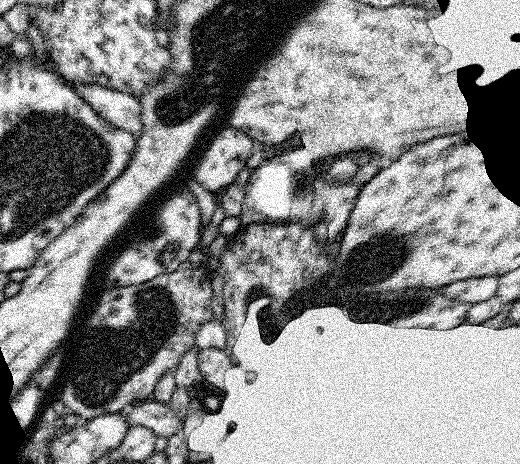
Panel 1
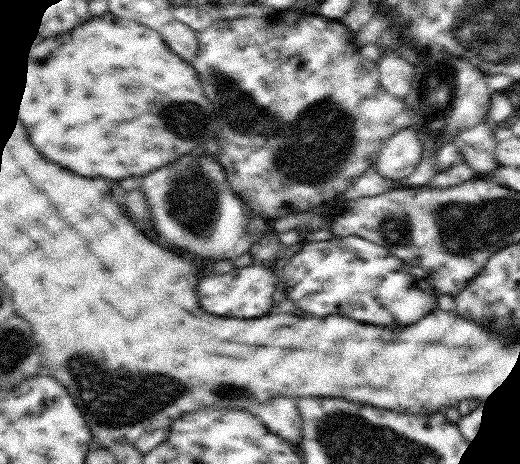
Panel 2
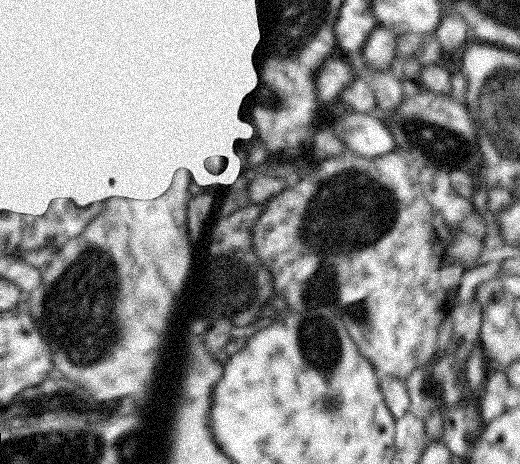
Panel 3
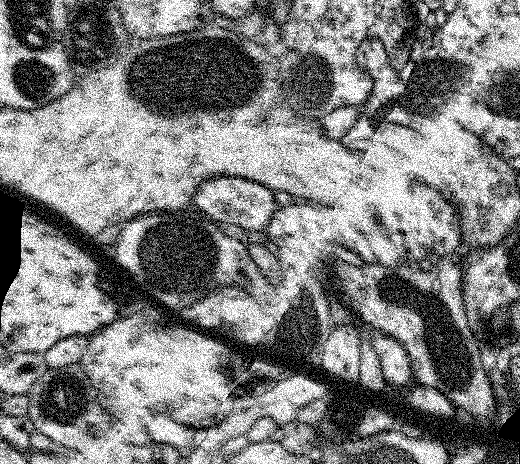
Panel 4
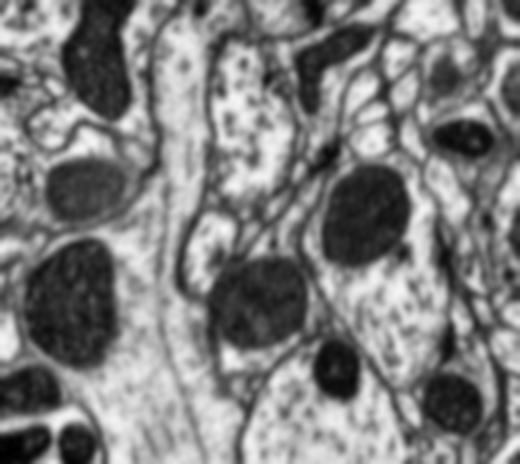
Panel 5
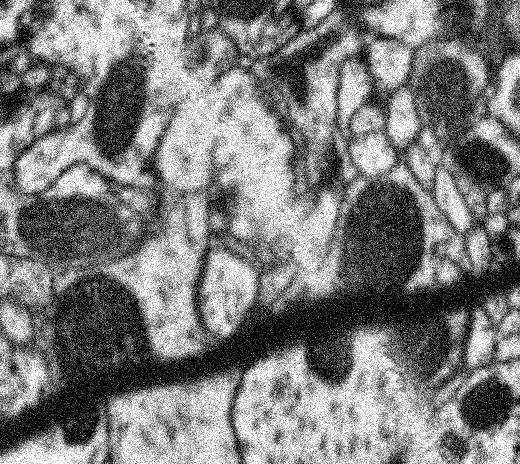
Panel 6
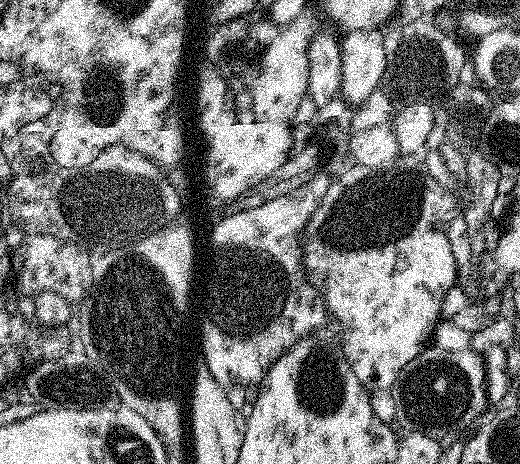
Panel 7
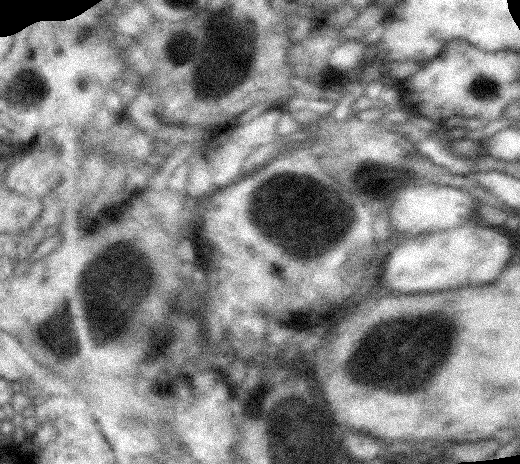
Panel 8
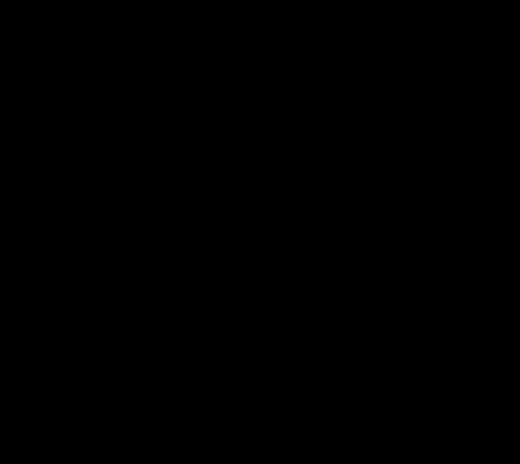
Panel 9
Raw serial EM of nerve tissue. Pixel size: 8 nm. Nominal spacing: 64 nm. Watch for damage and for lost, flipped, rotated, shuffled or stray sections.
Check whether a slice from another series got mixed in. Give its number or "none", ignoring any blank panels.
8

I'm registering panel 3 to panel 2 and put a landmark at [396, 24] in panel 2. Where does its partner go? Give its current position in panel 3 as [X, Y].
[474, 210]

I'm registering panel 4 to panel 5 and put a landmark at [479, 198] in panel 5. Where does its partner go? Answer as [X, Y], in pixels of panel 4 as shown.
[285, 423]

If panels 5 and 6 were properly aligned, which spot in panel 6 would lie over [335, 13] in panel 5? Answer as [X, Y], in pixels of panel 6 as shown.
[323, 8]

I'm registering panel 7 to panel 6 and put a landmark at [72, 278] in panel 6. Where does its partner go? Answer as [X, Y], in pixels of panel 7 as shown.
[107, 259]

